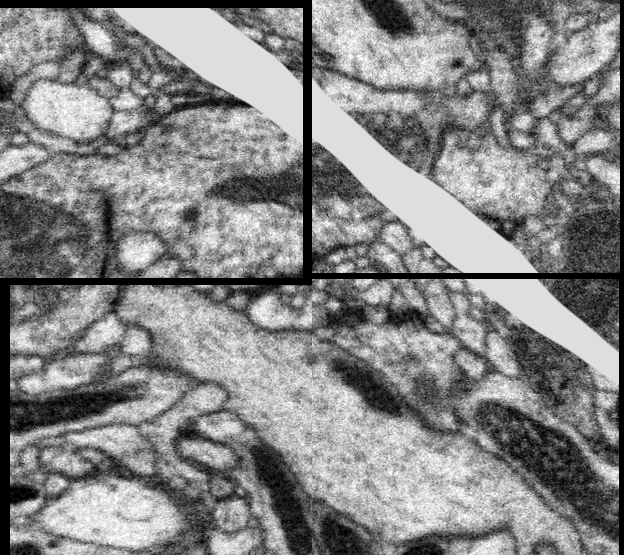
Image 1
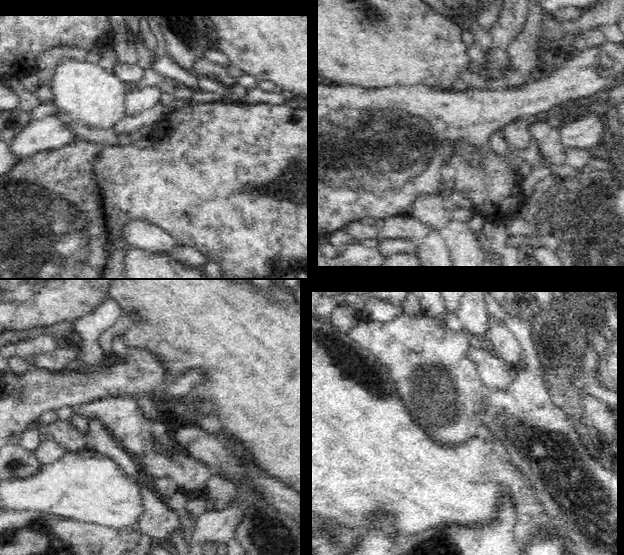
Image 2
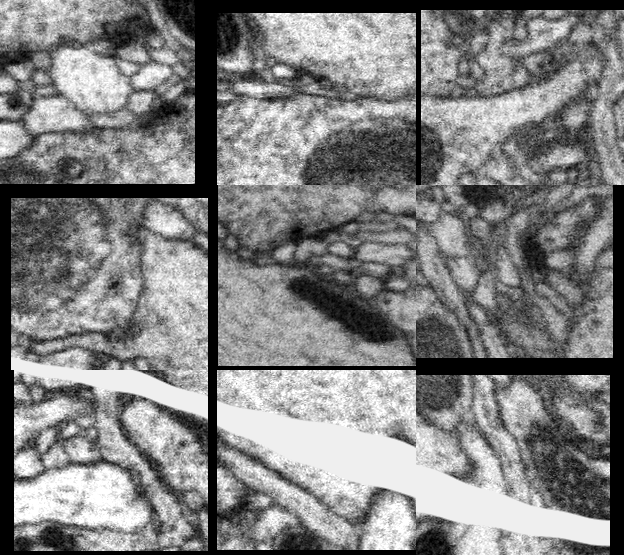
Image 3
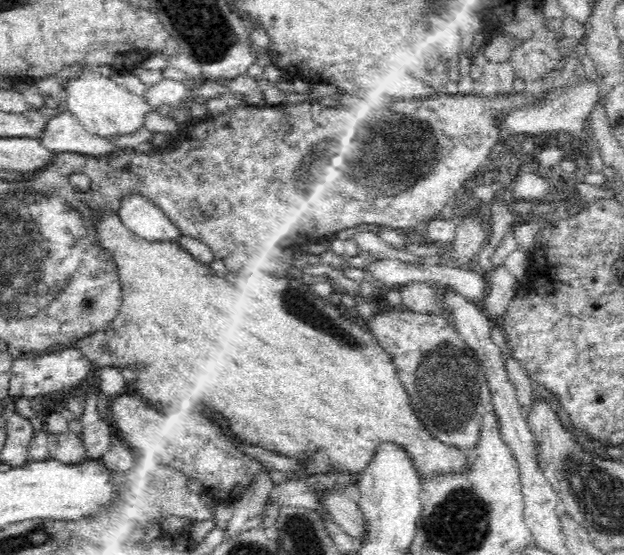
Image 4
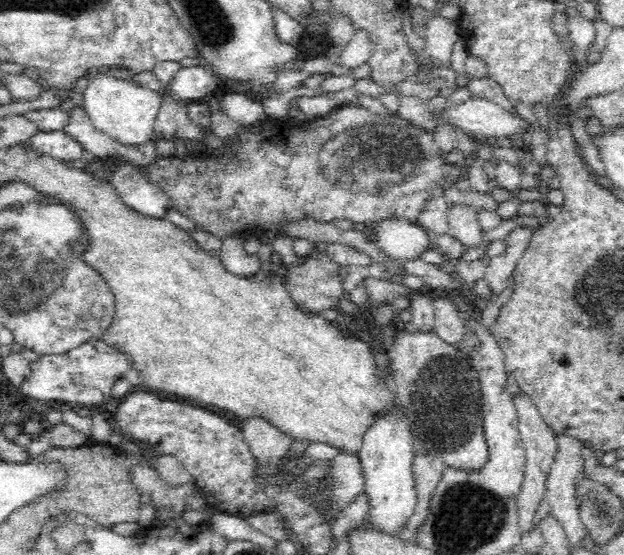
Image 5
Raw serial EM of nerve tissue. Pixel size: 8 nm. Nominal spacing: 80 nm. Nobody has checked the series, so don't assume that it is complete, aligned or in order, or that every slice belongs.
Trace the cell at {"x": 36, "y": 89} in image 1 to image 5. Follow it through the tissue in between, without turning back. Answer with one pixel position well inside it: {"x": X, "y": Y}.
{"x": 126, "y": 113}

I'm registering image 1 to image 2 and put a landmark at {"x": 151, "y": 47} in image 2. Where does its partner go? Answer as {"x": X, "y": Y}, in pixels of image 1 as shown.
{"x": 144, "y": 61}

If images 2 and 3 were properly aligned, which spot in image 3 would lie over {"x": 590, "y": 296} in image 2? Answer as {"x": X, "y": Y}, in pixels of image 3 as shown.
{"x": 580, "y": 272}

